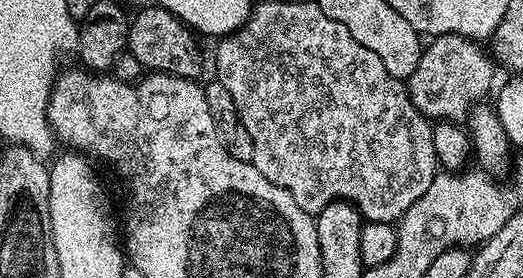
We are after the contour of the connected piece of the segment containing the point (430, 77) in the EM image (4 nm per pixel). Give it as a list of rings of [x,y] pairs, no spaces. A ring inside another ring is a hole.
[[[442,33],[433,36],[429,41],[432,42],[423,46],[418,67],[414,67],[414,75],[406,79],[410,99],[429,122],[467,122],[473,105],[481,104],[487,98],[484,96],[493,92],[492,80],[496,77],[497,66],[489,50],[479,49],[476,46],[479,44],[471,37]]]

